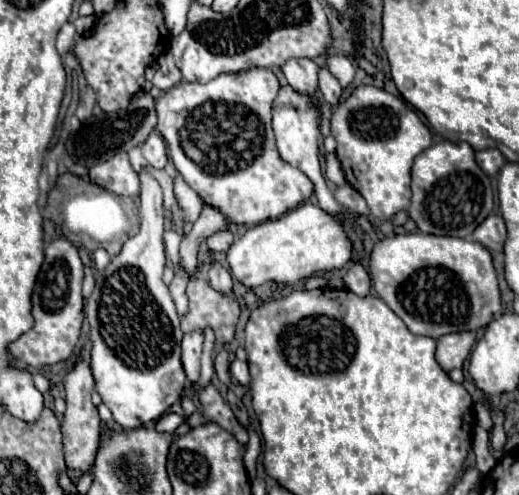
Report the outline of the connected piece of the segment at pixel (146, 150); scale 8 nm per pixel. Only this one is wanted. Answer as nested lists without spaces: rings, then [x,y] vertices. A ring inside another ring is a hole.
[[[152,132],[146,138],[146,142],[142,144],[142,154],[148,160],[148,164],[154,166],[154,168],[164,168],[168,164],[166,144],[164,144],[164,138],[158,132]]]

